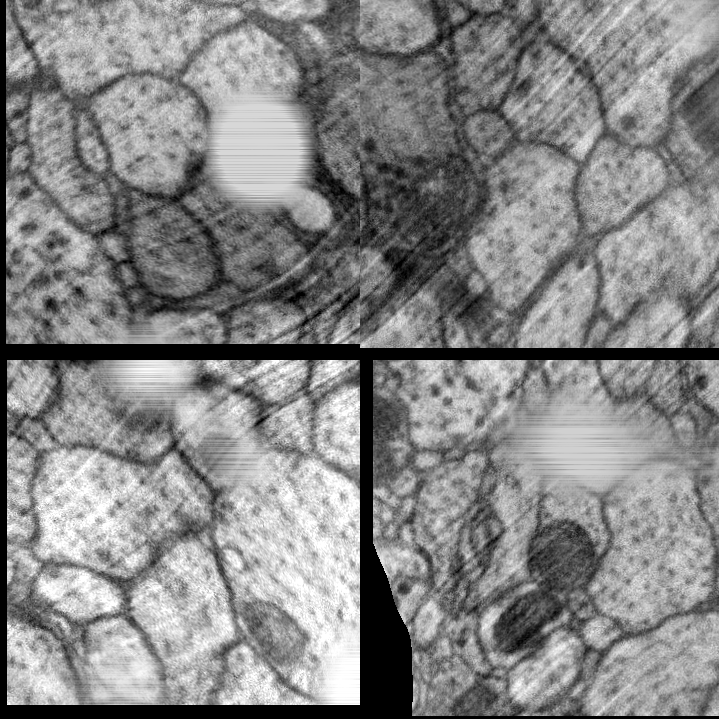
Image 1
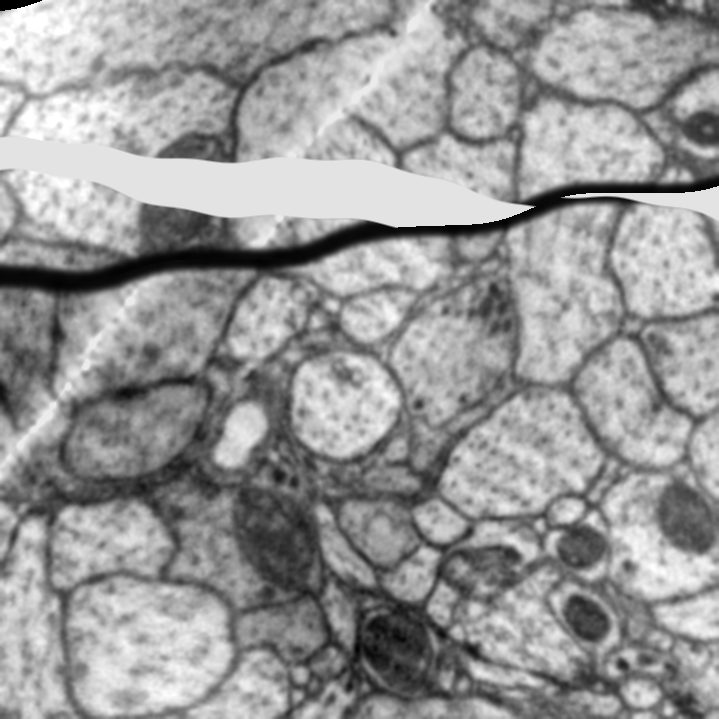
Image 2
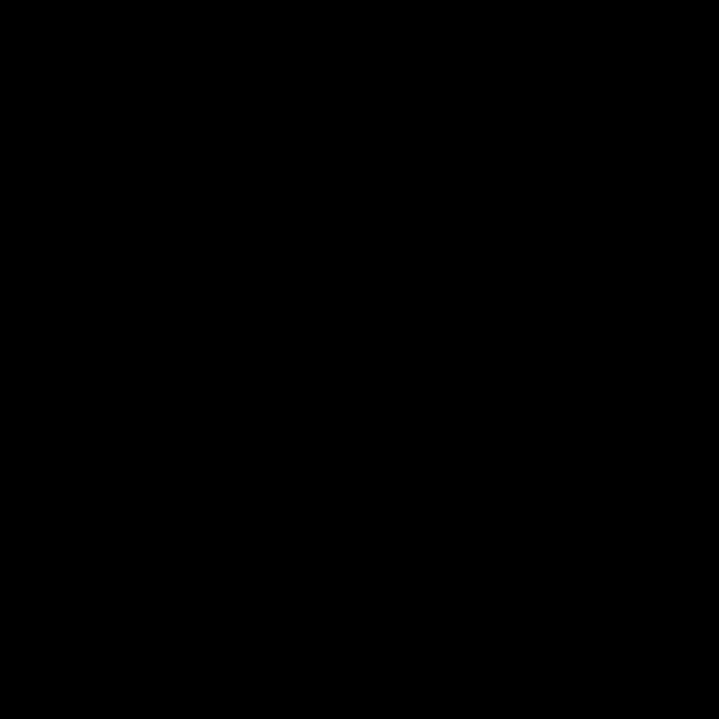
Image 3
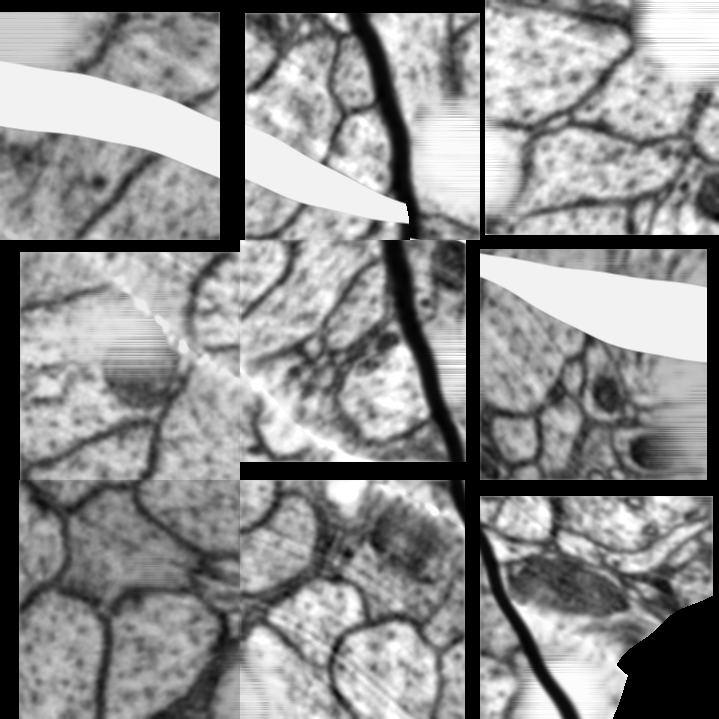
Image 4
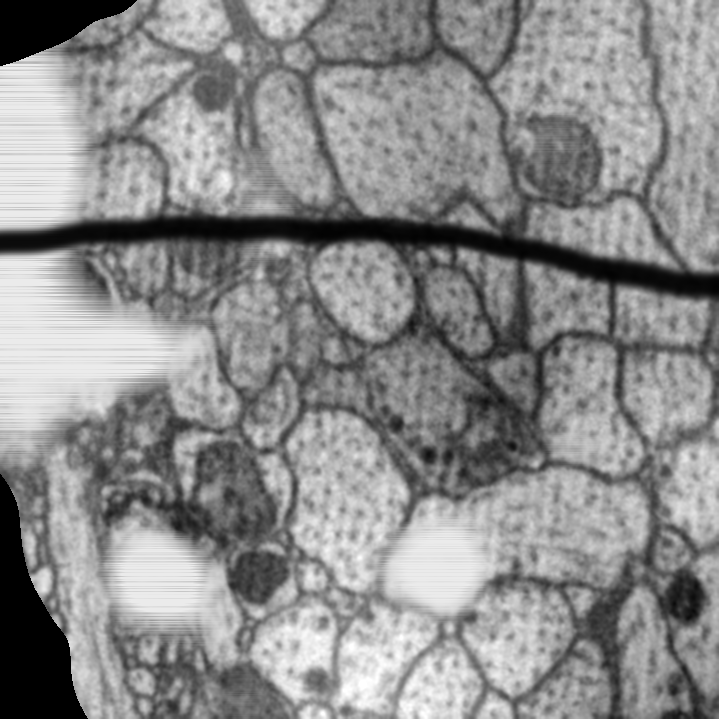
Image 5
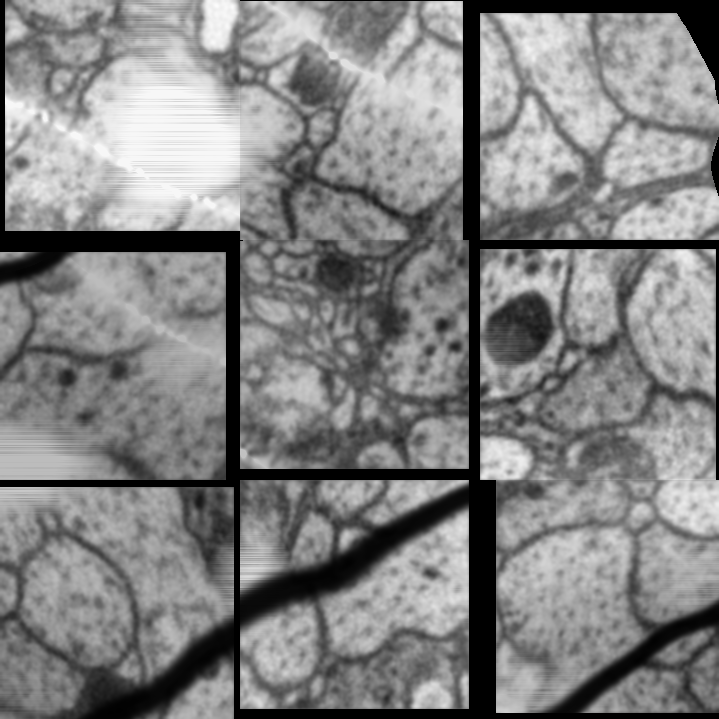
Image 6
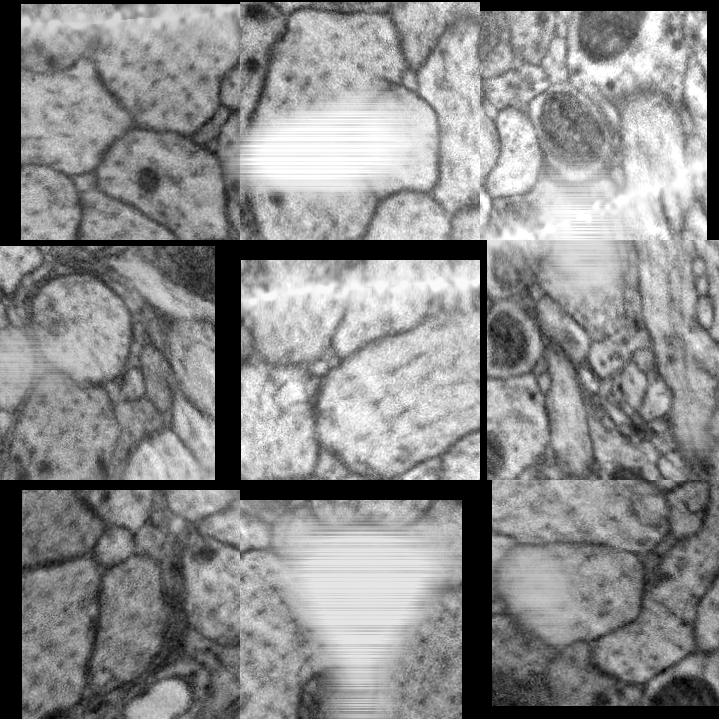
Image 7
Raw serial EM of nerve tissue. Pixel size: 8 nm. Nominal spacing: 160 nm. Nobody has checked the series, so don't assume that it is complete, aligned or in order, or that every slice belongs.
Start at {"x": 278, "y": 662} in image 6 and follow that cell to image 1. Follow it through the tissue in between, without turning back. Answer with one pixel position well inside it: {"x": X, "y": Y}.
{"x": 617, "y": 181}

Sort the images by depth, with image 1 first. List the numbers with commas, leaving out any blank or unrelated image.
1, 6, 5, 7, 2, 4

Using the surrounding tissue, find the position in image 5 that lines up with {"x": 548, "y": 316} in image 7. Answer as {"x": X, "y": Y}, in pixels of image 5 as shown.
{"x": 218, "y": 574}

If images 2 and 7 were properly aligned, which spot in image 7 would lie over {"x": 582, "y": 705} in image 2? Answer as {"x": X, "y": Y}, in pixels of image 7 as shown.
{"x": 642, "y": 326}

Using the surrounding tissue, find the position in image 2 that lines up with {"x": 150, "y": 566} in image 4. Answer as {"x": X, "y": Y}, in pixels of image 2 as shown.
{"x": 23, "y": 328}

